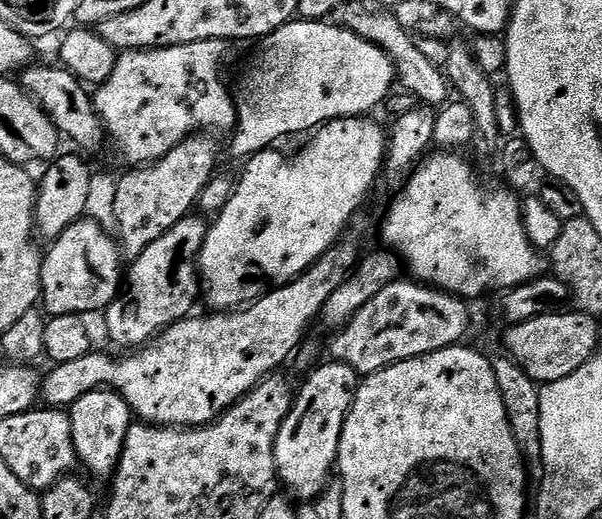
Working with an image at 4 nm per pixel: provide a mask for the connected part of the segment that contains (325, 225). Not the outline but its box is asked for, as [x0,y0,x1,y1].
[199,116,387,312]

